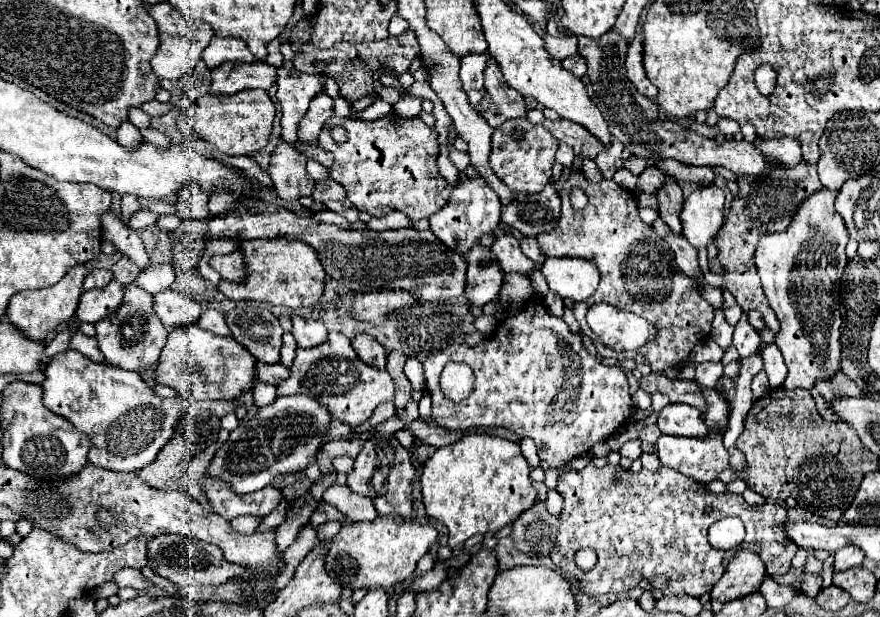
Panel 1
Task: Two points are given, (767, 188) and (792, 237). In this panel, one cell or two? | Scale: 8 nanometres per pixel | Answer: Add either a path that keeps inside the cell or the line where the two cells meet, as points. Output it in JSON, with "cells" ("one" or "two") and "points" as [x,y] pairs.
{"cells":"two","points":[[755,252],[757,251],[759,240],[763,236],[787,230],[793,216],[795,216],[795,212],[803,205],[804,199],[810,198],[815,194]]}

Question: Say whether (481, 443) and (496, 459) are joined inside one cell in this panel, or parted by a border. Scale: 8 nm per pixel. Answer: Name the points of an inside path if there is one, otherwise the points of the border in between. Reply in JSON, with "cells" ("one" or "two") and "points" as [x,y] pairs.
{"cells":"one","points":[[484,450],[496,450]]}

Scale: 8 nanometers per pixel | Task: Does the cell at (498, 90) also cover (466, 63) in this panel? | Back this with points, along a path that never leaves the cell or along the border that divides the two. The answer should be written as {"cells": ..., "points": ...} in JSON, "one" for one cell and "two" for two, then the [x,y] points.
{"cells":"two","points":[[483,91],[483,72],[485,71],[488,57]]}

